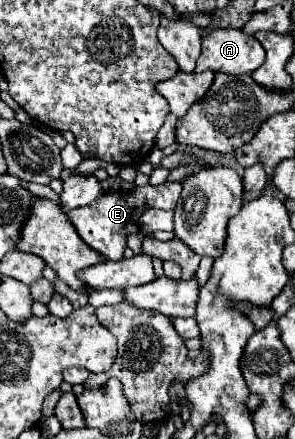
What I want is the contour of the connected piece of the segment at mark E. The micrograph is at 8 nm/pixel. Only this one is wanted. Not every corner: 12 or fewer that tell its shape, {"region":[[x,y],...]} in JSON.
{"region":[[181,183],[107,191],[71,209],[79,237],[111,261],[147,209],[173,209]]}

